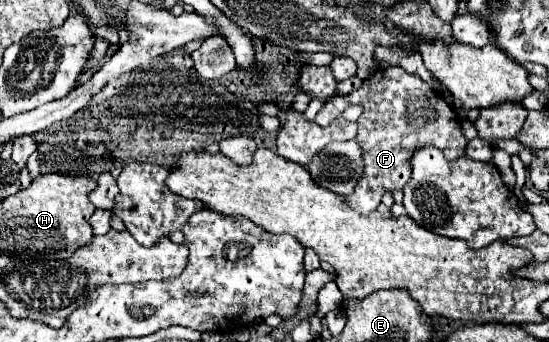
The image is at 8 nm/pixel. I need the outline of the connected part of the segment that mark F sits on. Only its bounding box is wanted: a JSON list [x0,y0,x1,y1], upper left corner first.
[315,66,467,214]

